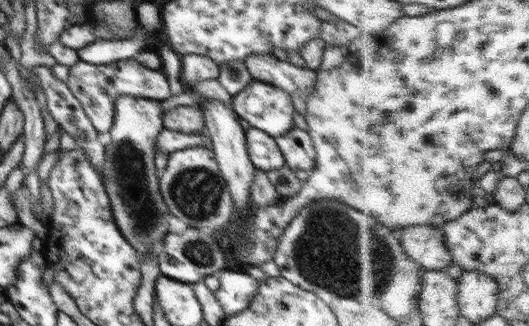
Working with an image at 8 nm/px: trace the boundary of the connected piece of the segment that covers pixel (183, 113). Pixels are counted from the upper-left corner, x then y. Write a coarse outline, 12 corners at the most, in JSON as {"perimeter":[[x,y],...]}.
{"perimeter":[[197,106],[163,113],[163,128],[184,134],[205,131]]}

